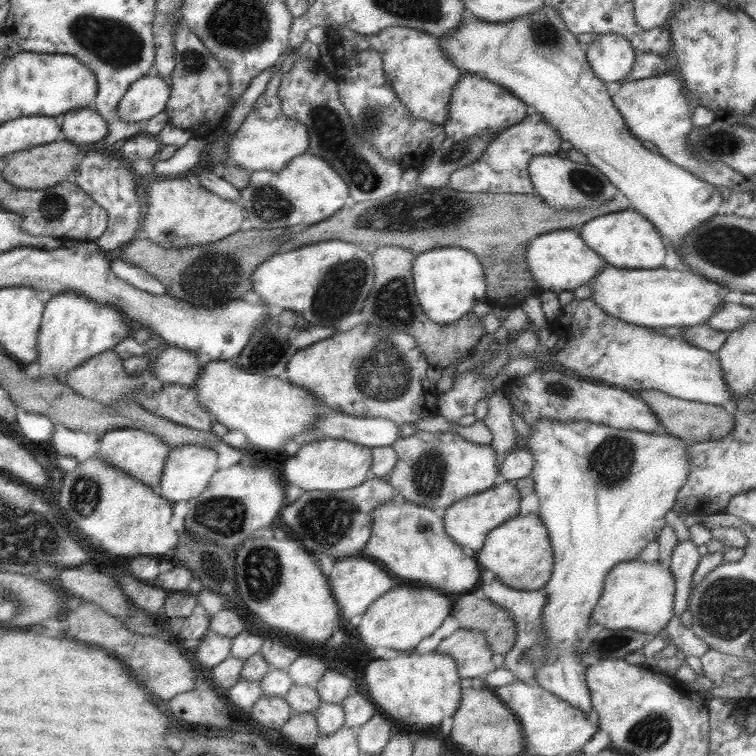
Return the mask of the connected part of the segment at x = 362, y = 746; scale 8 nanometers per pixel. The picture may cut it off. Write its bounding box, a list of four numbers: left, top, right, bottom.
[356,713,393,755]

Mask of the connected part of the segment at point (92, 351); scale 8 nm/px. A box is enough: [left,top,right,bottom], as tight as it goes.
[37,291,132,374]

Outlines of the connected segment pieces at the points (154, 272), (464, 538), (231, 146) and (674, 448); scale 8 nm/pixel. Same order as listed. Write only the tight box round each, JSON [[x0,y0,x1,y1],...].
[[115,229,277,307],[441,481,520,555],[226,93,310,173],[520,419,690,715]]

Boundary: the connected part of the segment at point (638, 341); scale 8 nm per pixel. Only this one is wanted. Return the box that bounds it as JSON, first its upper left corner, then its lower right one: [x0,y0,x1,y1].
[552,298,737,416]

